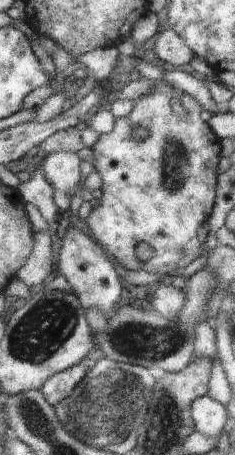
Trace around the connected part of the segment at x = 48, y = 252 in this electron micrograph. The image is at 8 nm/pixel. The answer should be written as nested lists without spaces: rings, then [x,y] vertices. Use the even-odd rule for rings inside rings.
[[[40,231],[35,235],[34,252],[24,265],[24,268],[18,272],[18,280],[26,284],[28,288],[34,288],[42,282],[48,280],[50,272],[54,270],[57,259],[54,257],[54,238],[52,232]]]

